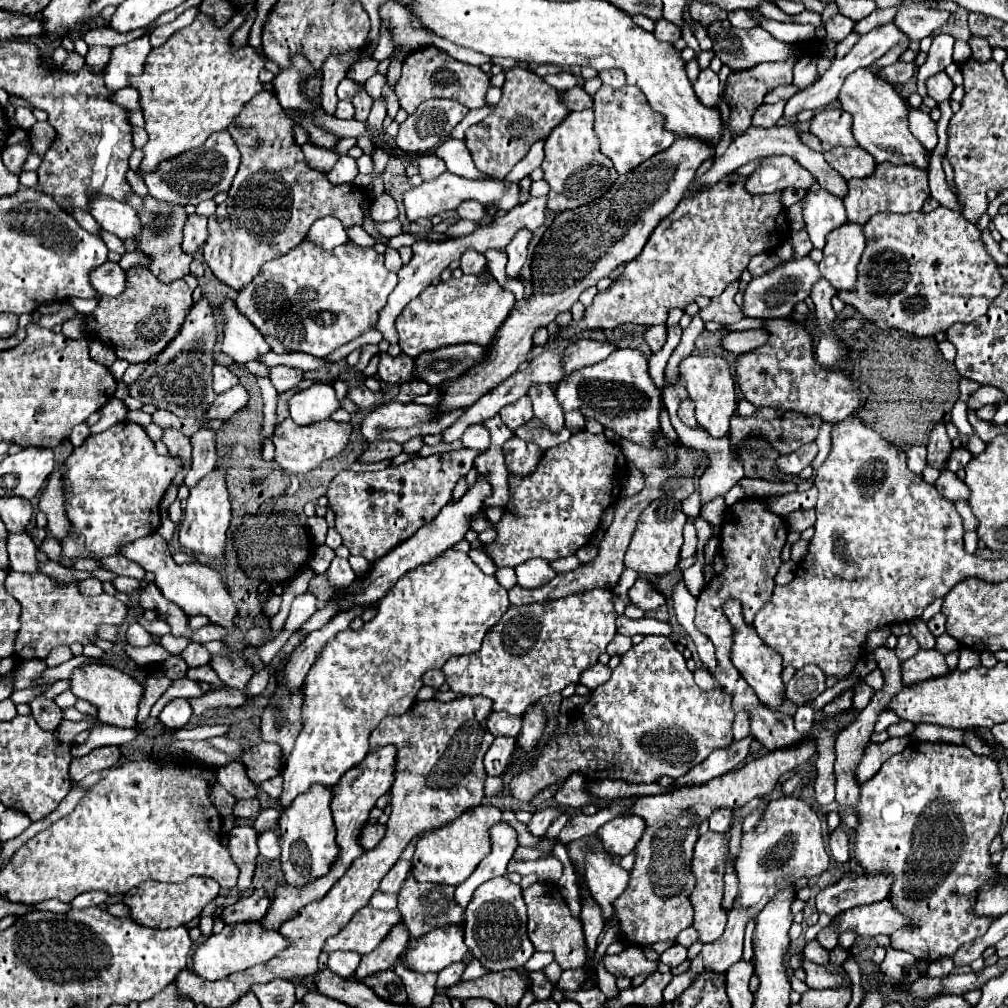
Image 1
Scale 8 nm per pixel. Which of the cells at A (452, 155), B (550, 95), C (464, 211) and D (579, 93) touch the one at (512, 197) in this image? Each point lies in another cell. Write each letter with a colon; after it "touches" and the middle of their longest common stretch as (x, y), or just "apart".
A: touches (465, 177)
B: touches (495, 177)
C: touches (471, 199)
D: apart

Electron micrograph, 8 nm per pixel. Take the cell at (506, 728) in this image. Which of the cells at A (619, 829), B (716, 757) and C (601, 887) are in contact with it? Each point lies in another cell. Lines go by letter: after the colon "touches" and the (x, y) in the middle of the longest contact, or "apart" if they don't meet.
A: apart
B: apart
C: apart

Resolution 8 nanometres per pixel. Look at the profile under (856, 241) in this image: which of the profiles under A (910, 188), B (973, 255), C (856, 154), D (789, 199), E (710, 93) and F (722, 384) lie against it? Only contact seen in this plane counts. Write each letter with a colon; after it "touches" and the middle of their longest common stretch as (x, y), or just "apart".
A: touches (855, 223)
B: touches (858, 264)
C: apart
D: apart
E: apart
F: apart

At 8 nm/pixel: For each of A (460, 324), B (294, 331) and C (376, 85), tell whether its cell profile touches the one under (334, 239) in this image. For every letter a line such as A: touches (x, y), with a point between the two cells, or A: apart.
A: apart
B: touches (322, 247)
C: apart

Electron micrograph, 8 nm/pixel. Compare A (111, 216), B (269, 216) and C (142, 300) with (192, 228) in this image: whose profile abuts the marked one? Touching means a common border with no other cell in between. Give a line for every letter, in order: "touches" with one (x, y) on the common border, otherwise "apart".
A: apart
B: touches (207, 231)
C: apart

